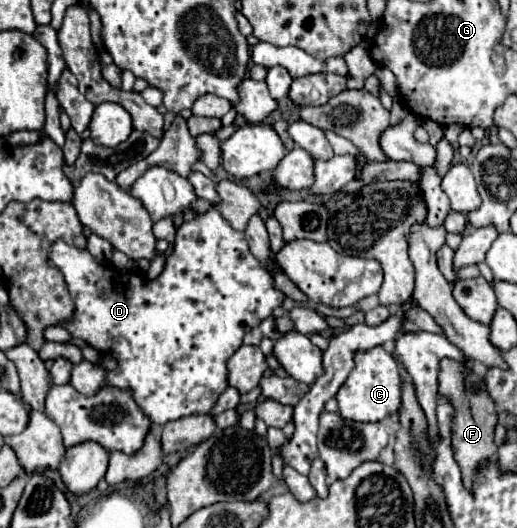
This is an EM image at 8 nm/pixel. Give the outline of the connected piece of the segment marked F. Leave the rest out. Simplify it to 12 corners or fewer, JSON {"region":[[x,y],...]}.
{"region":[[441,361],[439,393],[453,405],[451,445],[473,491],[497,459],[495,403],[469,393],[463,365]]}

